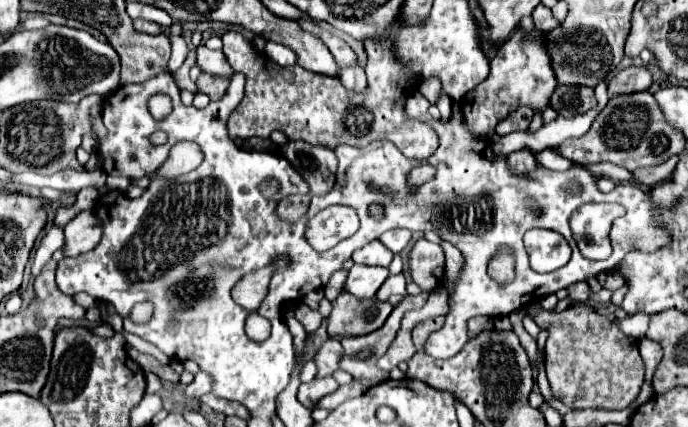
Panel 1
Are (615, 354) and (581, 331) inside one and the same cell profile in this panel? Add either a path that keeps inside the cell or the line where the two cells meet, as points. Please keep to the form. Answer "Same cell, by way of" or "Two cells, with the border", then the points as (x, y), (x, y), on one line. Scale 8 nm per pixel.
Same cell, by way of (597, 338)

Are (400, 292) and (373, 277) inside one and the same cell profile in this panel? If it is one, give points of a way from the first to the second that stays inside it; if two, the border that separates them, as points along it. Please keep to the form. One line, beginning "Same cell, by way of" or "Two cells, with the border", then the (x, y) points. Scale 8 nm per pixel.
Two cells, with the border (375, 297), (377, 290), (379, 290), (379, 288), (383, 285), (383, 282), (385, 282), (385, 280), (390, 276)

